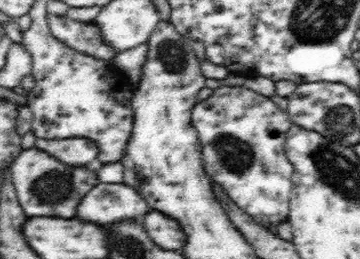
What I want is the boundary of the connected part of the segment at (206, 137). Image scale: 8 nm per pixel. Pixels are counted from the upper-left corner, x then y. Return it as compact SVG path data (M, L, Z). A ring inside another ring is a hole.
M220 86L210 97L192 108L191 120L201 141L205 171L226 192L226 196L230 196L236 206L264 228L278 226L284 219L289 219L294 166L284 149L286 133L293 125L287 110L278 108L269 97L246 87Z

